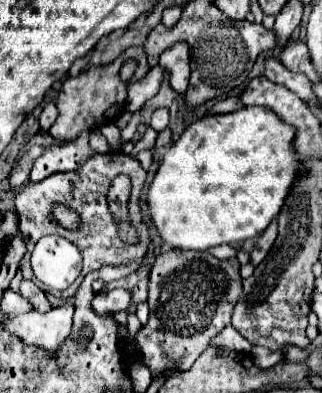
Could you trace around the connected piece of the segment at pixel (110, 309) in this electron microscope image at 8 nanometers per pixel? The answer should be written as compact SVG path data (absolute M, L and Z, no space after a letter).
M115 289L115 291L105 291L97 293L95 299L91 301L91 309L97 315L107 315L107 313L119 313L127 311L131 307L131 293L125 289Z

